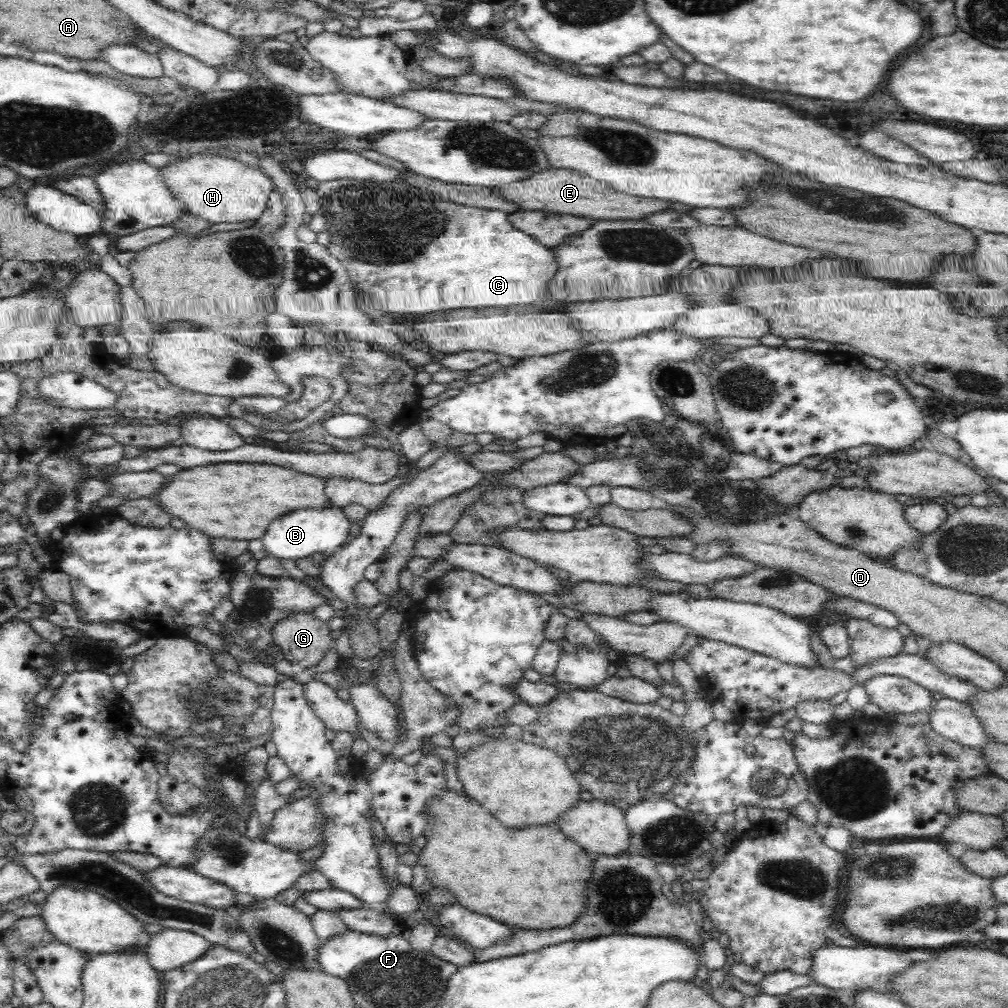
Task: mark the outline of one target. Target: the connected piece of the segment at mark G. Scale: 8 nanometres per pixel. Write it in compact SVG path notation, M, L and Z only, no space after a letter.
M309 612L290 614L278 620L272 628L273 647L284 655L292 665L302 664L308 668L316 665L333 645L333 636L326 622L321 622Z

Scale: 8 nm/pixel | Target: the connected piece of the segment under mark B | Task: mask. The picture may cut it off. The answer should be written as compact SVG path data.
M334 504L329 508L296 509L290 513L276 517L261 536L267 554L278 558L309 557L312 553L333 553L346 541L349 520L343 509Z

